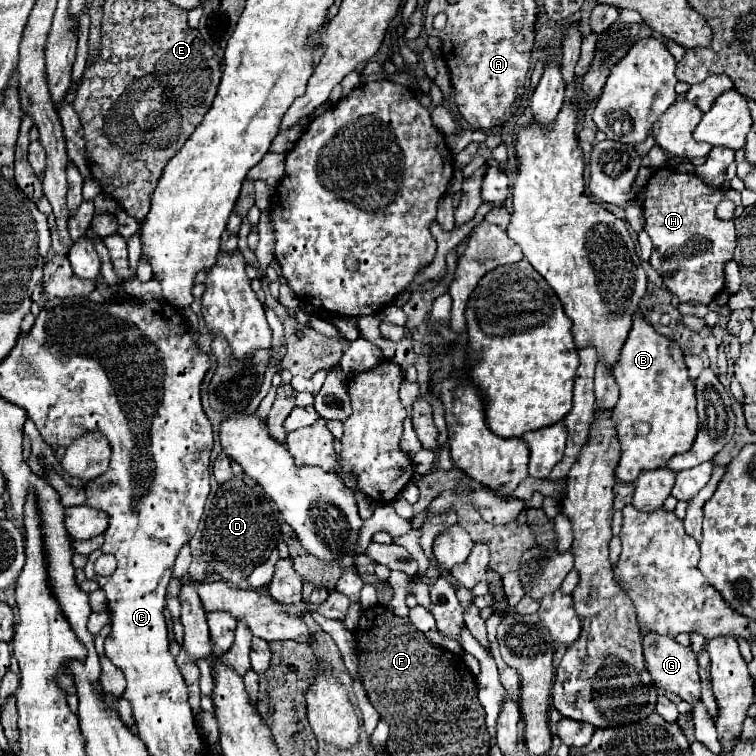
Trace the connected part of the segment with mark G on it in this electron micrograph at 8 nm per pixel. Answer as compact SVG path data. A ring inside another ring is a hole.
M650 632L642 638L642 646L644 646L646 668L656 684L656 688L662 692L672 692L672 694L680 696L682 700L694 704L700 698L700 678L698 678L696 654L692 652L692 648L678 644L670 636L660 636L654 632Z

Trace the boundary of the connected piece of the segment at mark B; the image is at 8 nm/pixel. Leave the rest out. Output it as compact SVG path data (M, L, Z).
M642 316L634 318L612 376L620 388L612 422L622 450L614 474L622 482L634 482L642 470L664 468L672 456L692 446L698 432L694 384L688 378L684 354L678 344L660 336Z

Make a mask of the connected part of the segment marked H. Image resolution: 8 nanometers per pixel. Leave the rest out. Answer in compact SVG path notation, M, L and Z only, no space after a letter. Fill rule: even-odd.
M662 166L646 184L644 194L644 230L652 238L652 268L662 276L664 286L680 302L710 304L724 288L724 266L732 260L736 248L736 228L732 220L720 220L716 206L722 200L736 202L734 218L744 210L736 190L720 190L704 184L696 174L678 172L672 166Z

